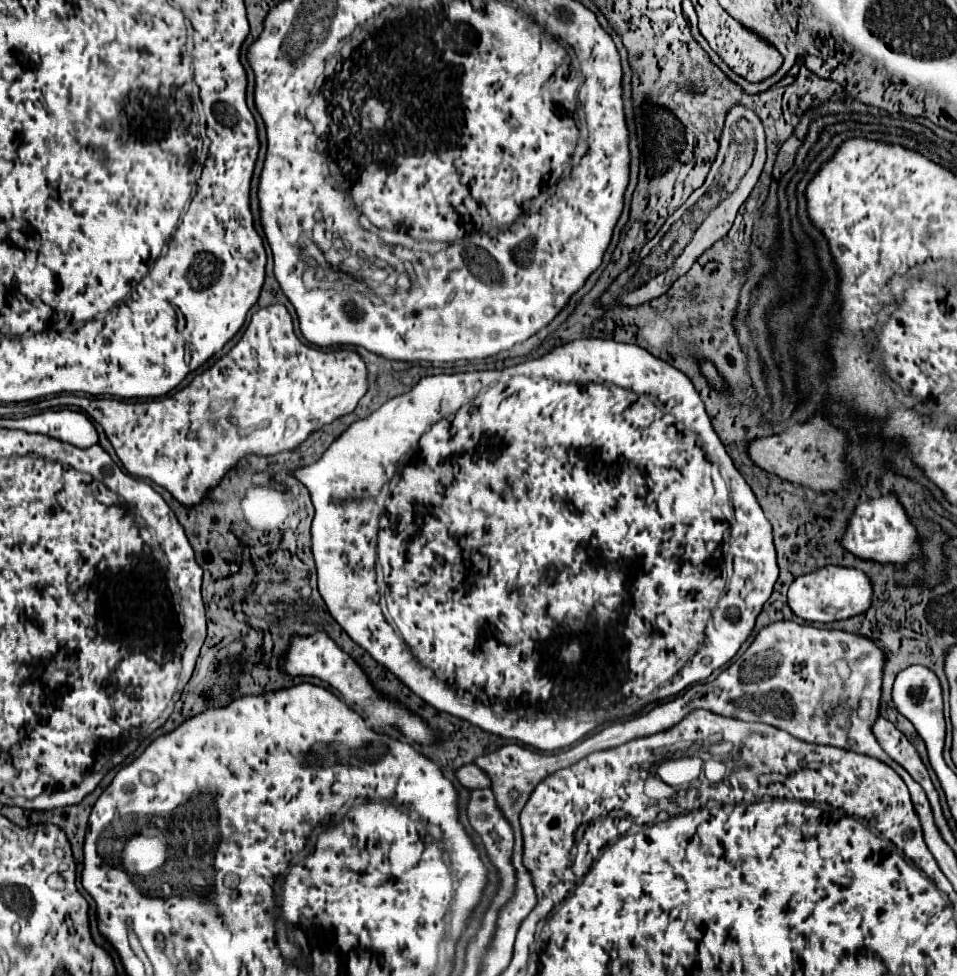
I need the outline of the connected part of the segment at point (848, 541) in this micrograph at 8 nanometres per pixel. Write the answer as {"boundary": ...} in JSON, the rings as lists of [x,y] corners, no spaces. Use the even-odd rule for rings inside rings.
{"boundary":[[[884,495],[884,497],[870,499],[856,506],[848,531],[842,539],[842,545],[852,555],[862,557],[862,559],[906,565],[910,559],[920,557],[920,543],[916,539],[918,539],[916,527],[910,523],[898,499],[894,495]]]}

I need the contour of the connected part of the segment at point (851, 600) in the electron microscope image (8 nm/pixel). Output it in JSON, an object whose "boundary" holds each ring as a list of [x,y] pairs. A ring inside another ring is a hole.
{"boundary":[[[824,565],[812,573],[798,577],[788,591],[790,609],[798,617],[814,623],[832,623],[860,615],[870,607],[870,603],[872,603],[872,583],[866,573],[854,567]]]}

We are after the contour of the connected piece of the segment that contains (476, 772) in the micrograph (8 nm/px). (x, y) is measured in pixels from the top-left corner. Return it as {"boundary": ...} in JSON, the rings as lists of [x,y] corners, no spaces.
{"boundary":[[[474,763],[464,765],[460,771],[456,771],[458,781],[468,787],[468,789],[478,789],[478,787],[490,787],[490,777]]]}

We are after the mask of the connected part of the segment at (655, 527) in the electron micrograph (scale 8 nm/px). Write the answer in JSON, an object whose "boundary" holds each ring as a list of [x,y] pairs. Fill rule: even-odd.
{"boundary":[[[576,339],[576,341],[570,341],[570,343],[564,343],[560,347],[556,347],[554,351],[550,351],[548,355],[544,355],[542,359],[536,359],[536,361],[526,361],[526,363],[520,363],[520,365],[514,365],[511,367],[506,367],[502,370],[483,370],[483,371],[470,371],[464,373],[439,373],[432,375],[432,377],[424,377],[420,379],[408,393],[402,393],[390,401],[386,401],[382,407],[378,407],[374,413],[370,413],[366,419],[360,419],[360,421],[354,421],[326,451],[324,455],[312,463],[312,465],[304,465],[304,467],[296,467],[290,471],[298,481],[302,481],[308,491],[310,491],[310,497],[312,497],[312,503],[316,507],[316,517],[312,521],[312,553],[314,553],[314,559],[316,559],[316,569],[318,569],[318,591],[330,611],[330,615],[338,621],[338,625],[352,637],[352,641],[356,641],[362,649],[366,649],[378,663],[386,665],[386,669],[390,669],[392,673],[406,685],[410,687],[410,691],[414,691],[420,699],[424,699],[426,703],[430,703],[432,707],[436,707],[438,711],[446,711],[458,719],[464,719],[480,729],[484,729],[486,733],[494,733],[494,735],[500,735],[500,737],[506,737],[506,739],[518,739],[522,741],[524,745],[531,747],[537,751],[541,752],[556,752],[562,749],[569,748],[573,746],[576,741],[580,741],[582,737],[586,737],[590,731],[594,731],[598,725],[606,723],[606,721],[616,721],[616,717],[626,717],[626,715],[632,715],[636,713],[638,709],[642,709],[644,705],[652,703],[652,701],[658,701],[658,699],[664,699],[664,697],[670,697],[670,695],[678,695],[682,689],[686,689],[688,685],[692,683],[698,683],[698,681],[704,681],[710,677],[710,673],[714,669],[720,669],[722,665],[726,665],[734,655],[736,651],[740,649],[740,645],[748,639],[750,631],[754,629],[754,621],[758,617],[758,613],[762,611],[762,605],[770,599],[772,595],[772,587],[778,579],[778,565],[776,565],[776,549],[774,549],[774,543],[772,543],[772,525],[770,521],[766,519],[762,507],[758,505],[750,485],[744,481],[744,477],[738,473],[738,469],[730,463],[730,457],[722,445],[722,441],[718,439],[716,431],[712,429],[712,423],[710,423],[710,417],[706,415],[704,411],[704,403],[698,395],[698,391],[694,389],[692,381],[682,373],[678,371],[676,367],[672,367],[670,363],[662,361],[660,357],[654,357],[652,353],[648,353],[644,347],[640,345],[628,345],[628,343],[618,343],[618,341],[606,341],[606,339]],[[384,483],[388,485],[388,497],[386,497],[386,503],[384,503],[384,513],[388,513],[388,525],[390,525],[390,545],[386,547],[384,541],[380,541],[380,549],[372,551],[372,545],[376,547],[376,533],[380,529],[380,515],[376,515],[376,523],[372,525],[372,517],[370,517],[370,511],[368,513],[360,513],[362,517],[358,519],[360,523],[358,525],[352,525],[352,527],[328,527],[328,521],[320,521],[320,503],[336,503],[338,499],[376,499],[378,493],[382,491]],[[728,555],[732,555],[732,565],[734,565],[734,575],[730,579],[730,587],[726,589],[726,561],[728,561]],[[376,557],[380,557],[380,565],[384,569],[384,577],[386,577],[386,583],[390,587],[390,605],[392,605],[392,619],[396,623],[397,630],[392,627],[382,611],[380,611],[380,605],[378,605],[378,587],[376,587],[376,573],[374,573],[374,565],[376,565]],[[724,589],[726,589],[726,615],[712,615],[712,609],[716,607],[716,601],[720,603],[720,597],[724,595]]]}

